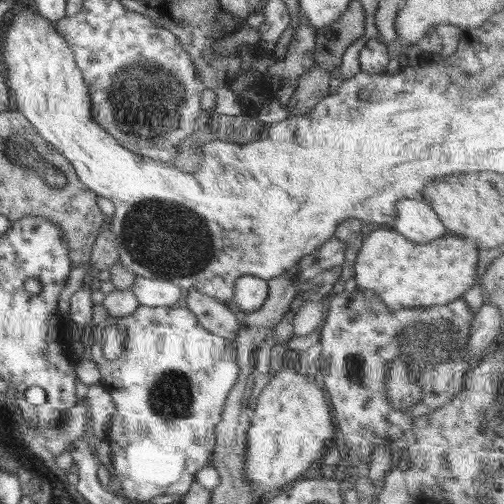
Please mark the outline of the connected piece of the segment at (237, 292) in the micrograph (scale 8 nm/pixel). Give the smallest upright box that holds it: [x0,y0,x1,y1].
[233,275,268,315]

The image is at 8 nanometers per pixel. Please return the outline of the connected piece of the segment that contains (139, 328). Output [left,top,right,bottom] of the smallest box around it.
[87,306,239,502]

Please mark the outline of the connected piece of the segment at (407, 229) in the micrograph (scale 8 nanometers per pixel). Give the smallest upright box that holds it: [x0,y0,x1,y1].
[393,200,449,244]

